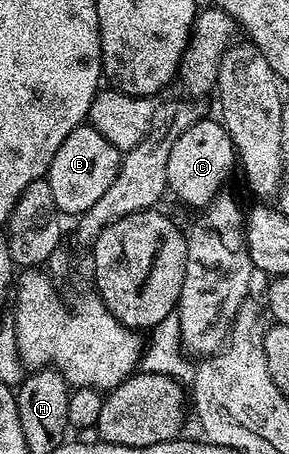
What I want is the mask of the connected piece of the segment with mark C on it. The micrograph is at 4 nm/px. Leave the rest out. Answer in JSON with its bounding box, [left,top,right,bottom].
[166,117,235,209]

